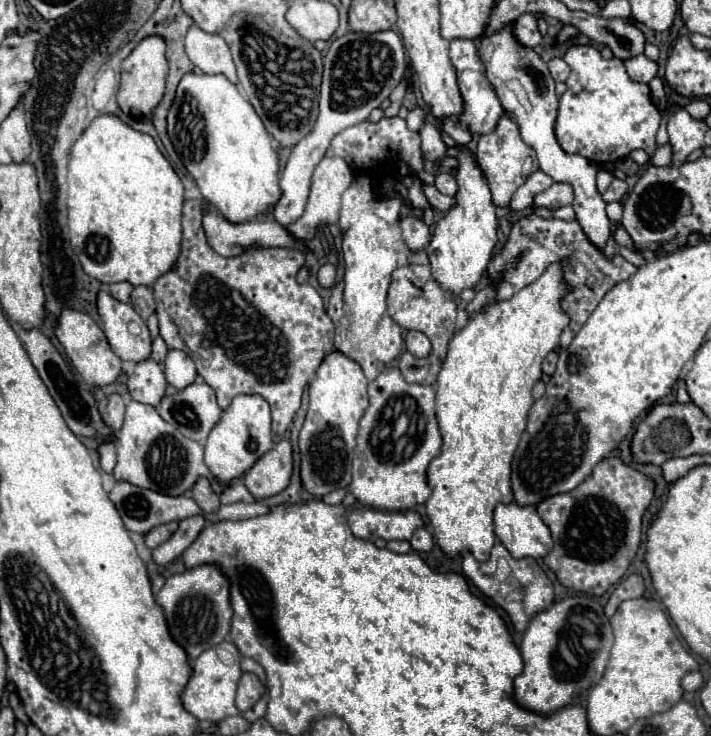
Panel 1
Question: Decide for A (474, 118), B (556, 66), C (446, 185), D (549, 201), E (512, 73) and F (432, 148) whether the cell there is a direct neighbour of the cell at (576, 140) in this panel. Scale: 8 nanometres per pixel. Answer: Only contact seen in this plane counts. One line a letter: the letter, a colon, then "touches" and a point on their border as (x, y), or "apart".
A: apart
B: touches (568, 67)
C: apart
D: apart
E: touches (558, 140)
F: apart

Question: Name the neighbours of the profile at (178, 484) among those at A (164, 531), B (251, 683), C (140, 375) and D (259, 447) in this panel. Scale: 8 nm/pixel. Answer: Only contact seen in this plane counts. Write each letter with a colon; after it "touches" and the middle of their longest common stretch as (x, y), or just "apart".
A: apart
B: apart
C: touches (143, 403)
D: touches (204, 460)

